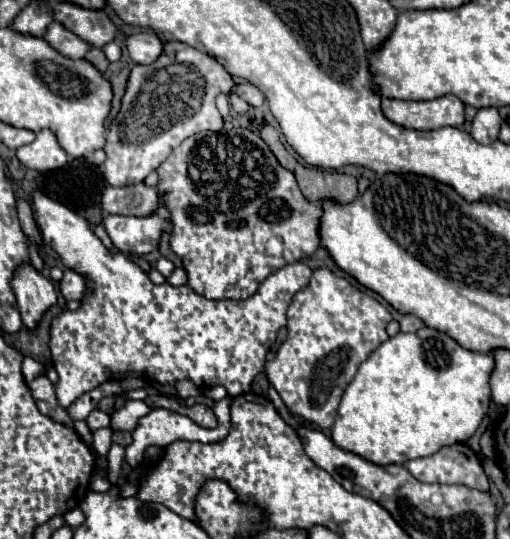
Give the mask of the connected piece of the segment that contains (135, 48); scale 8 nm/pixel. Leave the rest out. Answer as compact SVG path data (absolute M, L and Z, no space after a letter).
M141 32L135 36L127 38L127 50L129 56L137 62L137 64L153 64L161 54L163 54L163 42L157 34L153 32Z

